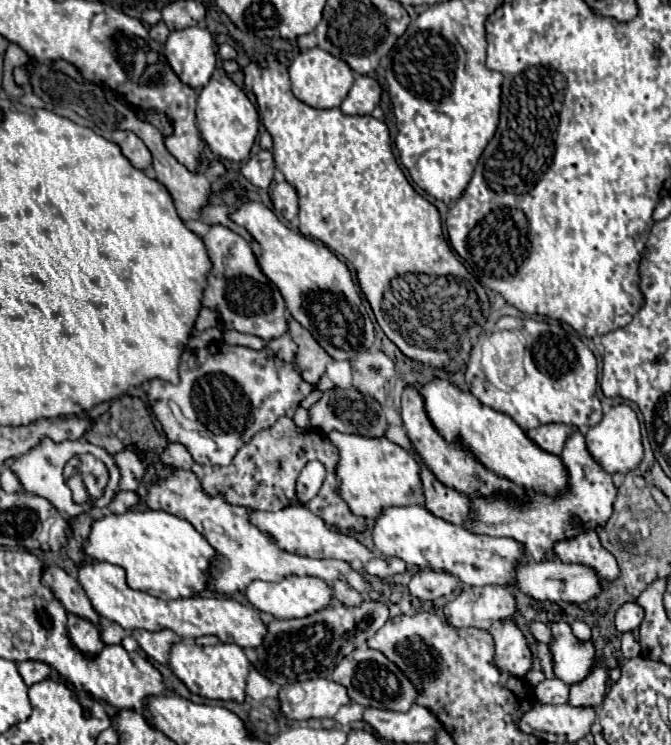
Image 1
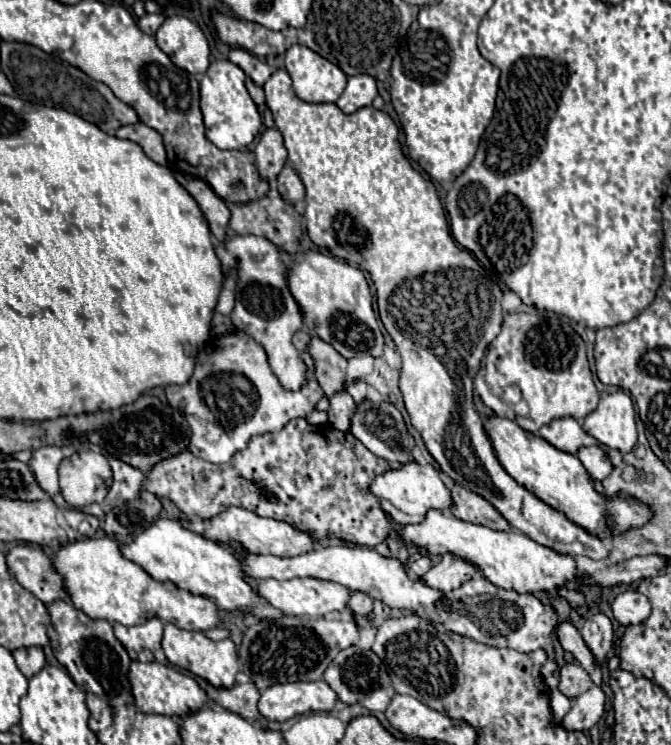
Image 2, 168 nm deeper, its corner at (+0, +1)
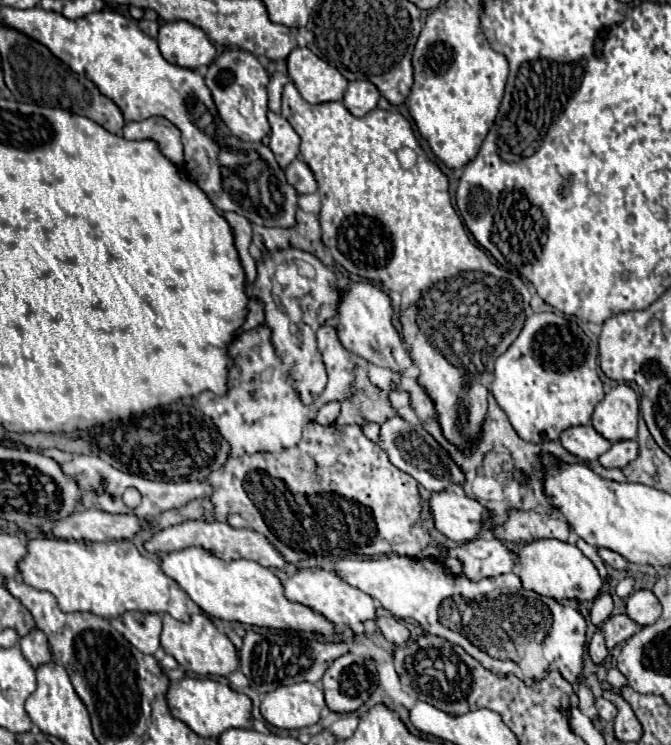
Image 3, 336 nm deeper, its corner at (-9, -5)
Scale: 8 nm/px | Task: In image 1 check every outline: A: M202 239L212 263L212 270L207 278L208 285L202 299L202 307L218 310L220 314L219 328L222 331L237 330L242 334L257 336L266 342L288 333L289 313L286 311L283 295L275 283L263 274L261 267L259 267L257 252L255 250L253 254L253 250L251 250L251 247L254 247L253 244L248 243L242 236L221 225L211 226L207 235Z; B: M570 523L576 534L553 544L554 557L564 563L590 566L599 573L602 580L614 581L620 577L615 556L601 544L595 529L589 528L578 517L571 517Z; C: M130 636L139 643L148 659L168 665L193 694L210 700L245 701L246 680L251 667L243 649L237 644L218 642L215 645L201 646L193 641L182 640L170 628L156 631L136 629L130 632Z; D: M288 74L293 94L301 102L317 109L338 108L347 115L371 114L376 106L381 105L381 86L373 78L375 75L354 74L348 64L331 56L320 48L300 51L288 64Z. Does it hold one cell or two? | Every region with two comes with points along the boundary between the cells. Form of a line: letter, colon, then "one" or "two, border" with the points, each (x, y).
A: one
B: one
C: two, border (182, 640), (174, 642), (170, 646), (167, 657), (168, 664)
D: two, border (355, 74), (351, 87), (342, 99), (340, 106)

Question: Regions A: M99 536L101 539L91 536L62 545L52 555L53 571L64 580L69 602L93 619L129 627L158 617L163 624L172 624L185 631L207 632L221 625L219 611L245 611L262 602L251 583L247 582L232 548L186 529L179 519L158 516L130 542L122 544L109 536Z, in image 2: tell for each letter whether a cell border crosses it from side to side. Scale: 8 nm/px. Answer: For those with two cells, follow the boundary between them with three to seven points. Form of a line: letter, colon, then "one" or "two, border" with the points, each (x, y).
A: two, border (120, 544), (120, 553), (153, 579), (169, 581), (176, 588), (206, 596), (220, 610)

